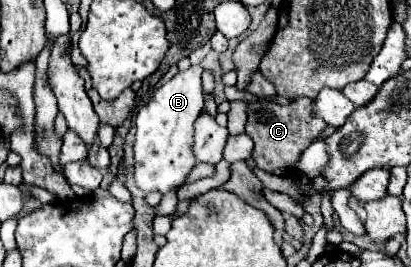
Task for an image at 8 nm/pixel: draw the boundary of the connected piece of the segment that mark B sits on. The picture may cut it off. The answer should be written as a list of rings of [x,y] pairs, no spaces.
[[[191,66],[185,72],[177,72],[167,84],[163,84],[151,100],[141,106],[137,120],[135,120],[135,164],[133,164],[133,178],[141,192],[159,192],[169,194],[171,190],[179,188],[189,172],[195,168],[195,154],[193,154],[193,134],[195,134],[195,120],[203,110],[203,88],[201,88],[201,66]]]

